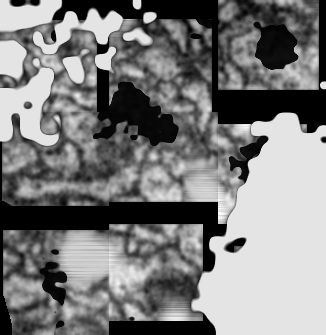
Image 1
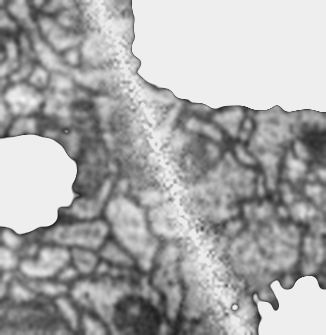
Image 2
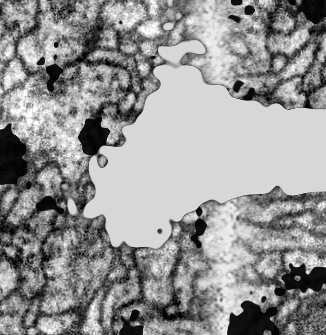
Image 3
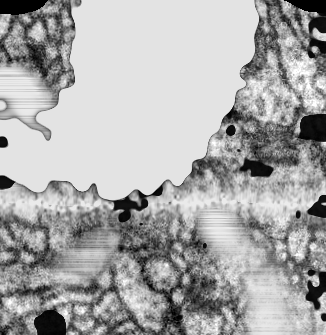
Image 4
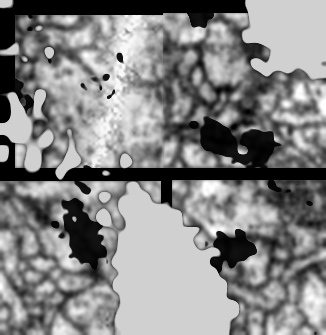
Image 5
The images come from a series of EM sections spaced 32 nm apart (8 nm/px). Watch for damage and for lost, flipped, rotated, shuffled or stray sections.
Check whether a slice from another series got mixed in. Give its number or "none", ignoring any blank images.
none

